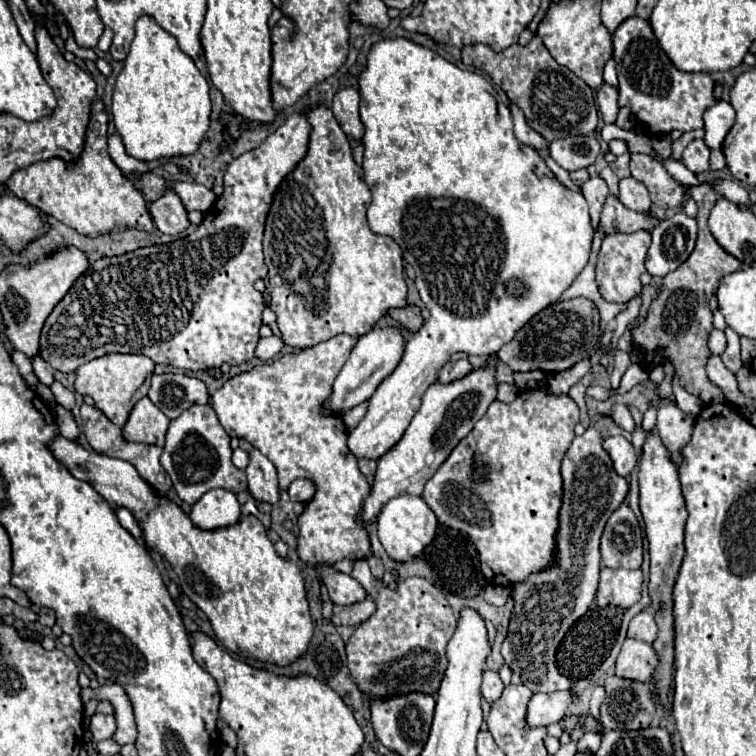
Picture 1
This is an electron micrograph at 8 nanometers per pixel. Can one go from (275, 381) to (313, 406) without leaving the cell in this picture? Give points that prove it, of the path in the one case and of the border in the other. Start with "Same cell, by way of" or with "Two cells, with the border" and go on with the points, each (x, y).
Same cell, by way of (292, 396), (296, 403)

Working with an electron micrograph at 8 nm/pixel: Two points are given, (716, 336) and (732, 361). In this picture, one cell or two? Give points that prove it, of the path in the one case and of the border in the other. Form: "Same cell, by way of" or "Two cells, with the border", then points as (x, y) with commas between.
Two cells, with the border (721, 356), (722, 352), (724, 352), (724, 350), (726, 349), (727, 344), (725, 332)

